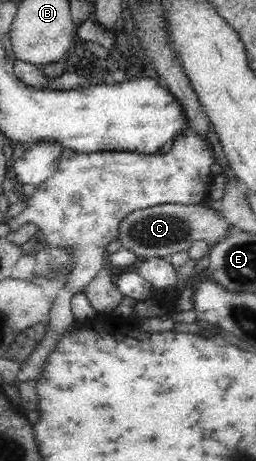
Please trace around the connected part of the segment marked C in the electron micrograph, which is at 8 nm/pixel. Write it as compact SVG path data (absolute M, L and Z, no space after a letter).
M205 203L197 205L154 205L150 208L137 209L119 221L115 241L120 247L128 249L135 257L168 259L172 253L188 250L193 243L204 239L214 245L227 237L230 225L222 214L215 212Z

